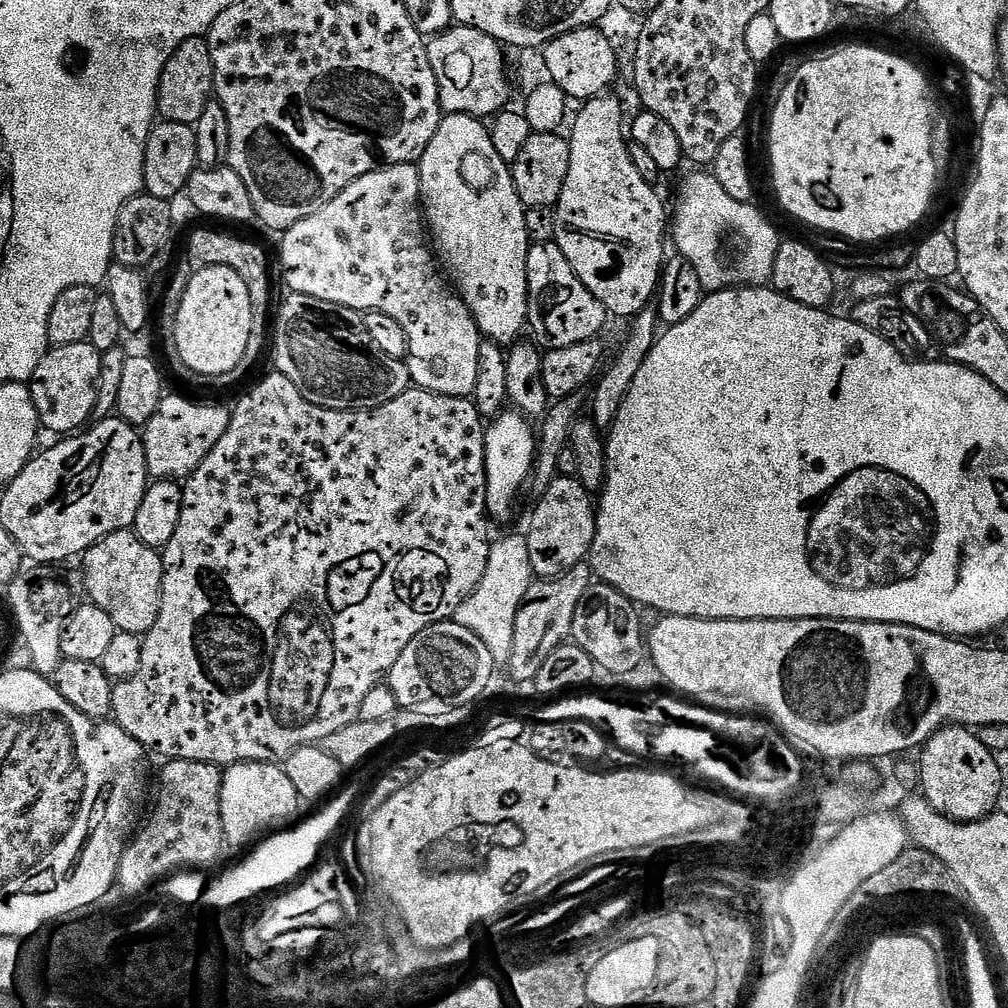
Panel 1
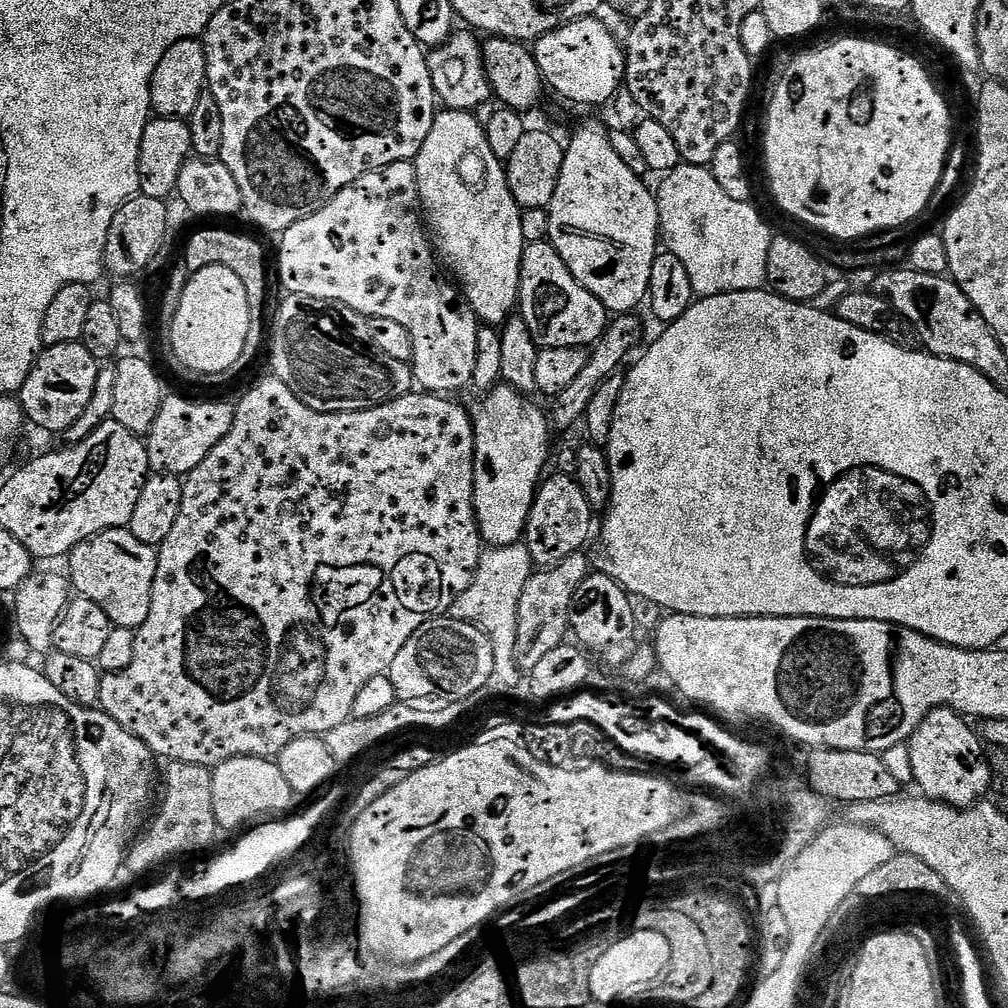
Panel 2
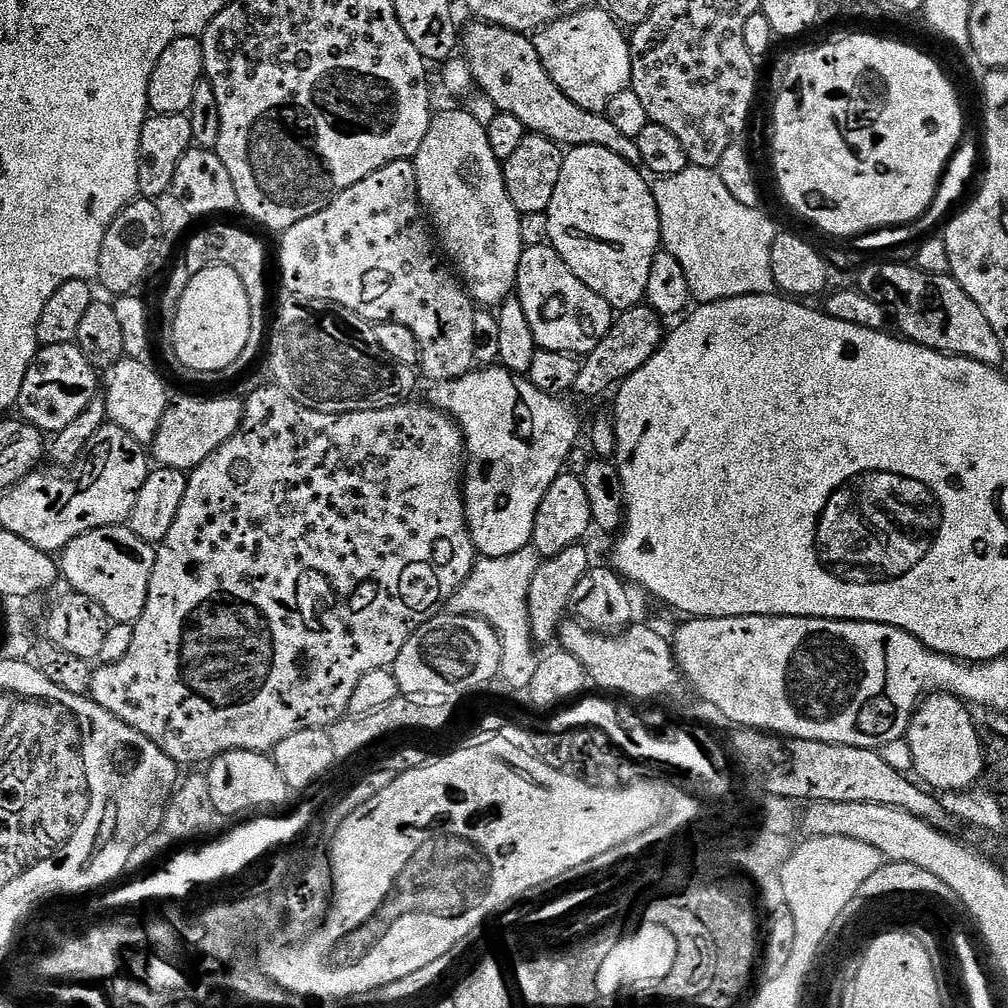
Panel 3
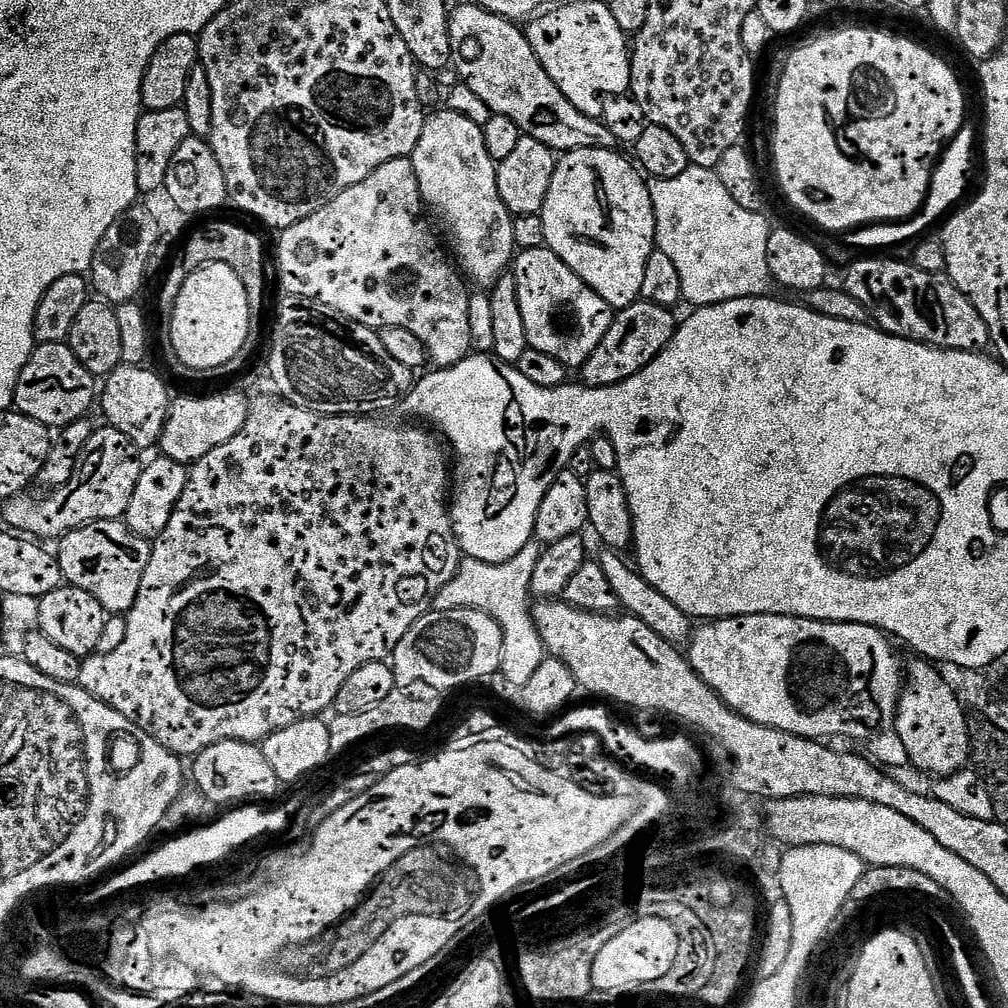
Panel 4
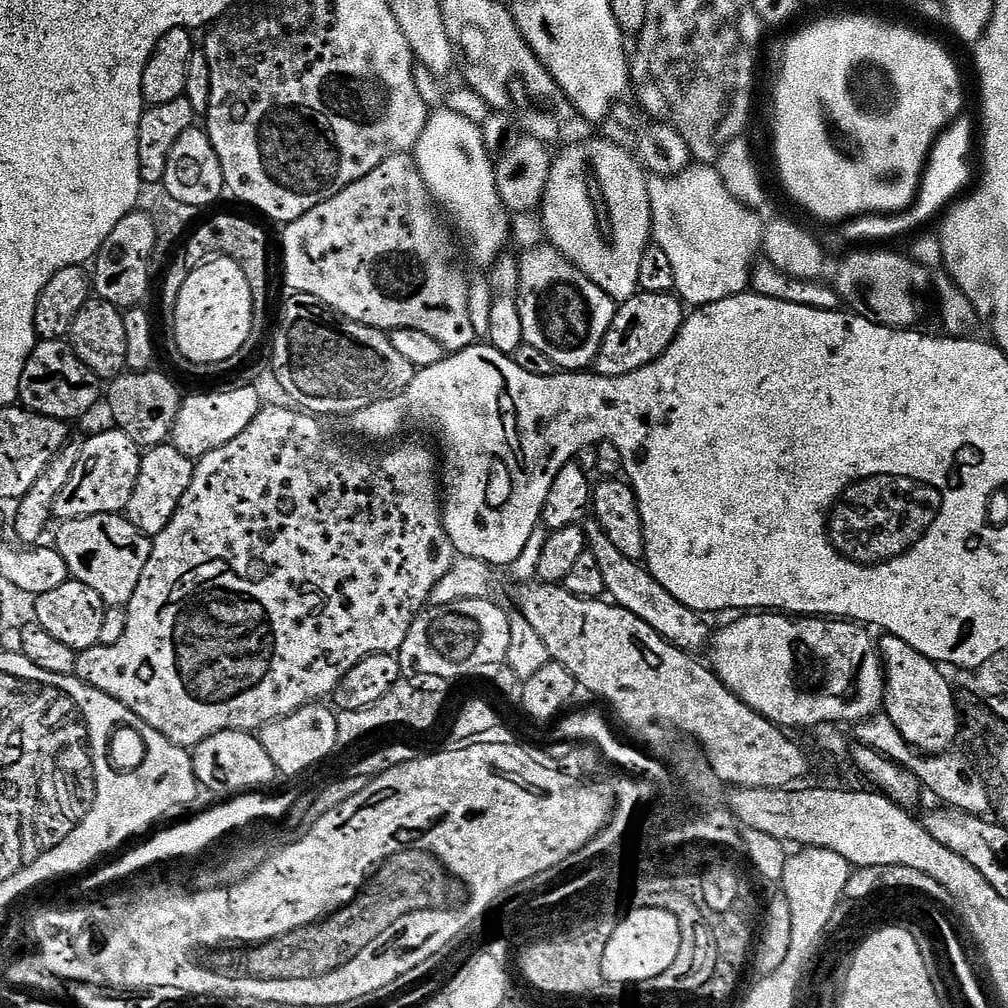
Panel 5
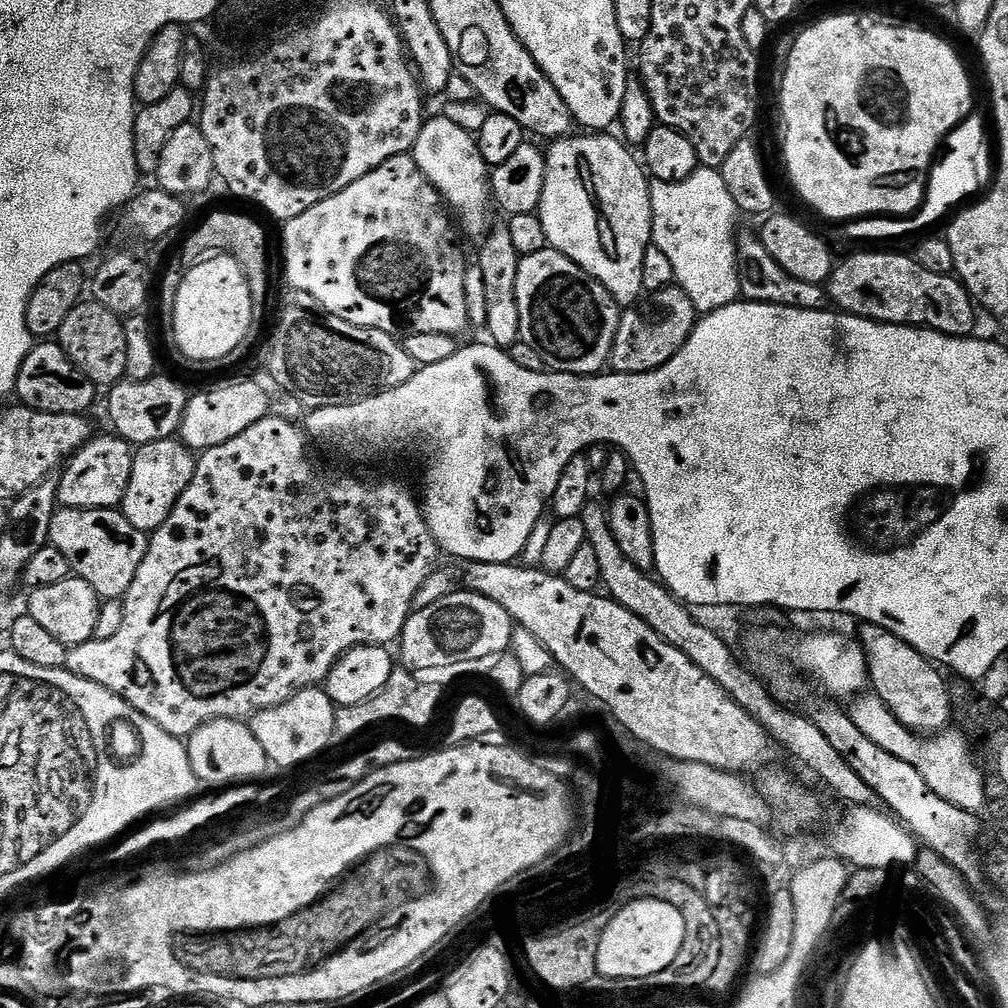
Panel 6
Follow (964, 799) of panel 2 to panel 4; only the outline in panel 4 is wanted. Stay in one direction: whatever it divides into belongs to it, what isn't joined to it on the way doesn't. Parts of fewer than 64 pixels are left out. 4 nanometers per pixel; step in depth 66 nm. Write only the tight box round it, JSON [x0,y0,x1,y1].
[894,658,972,778]

